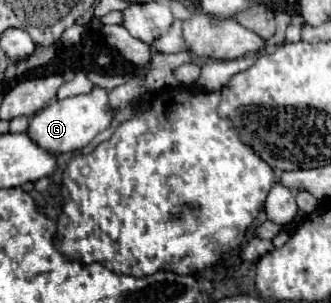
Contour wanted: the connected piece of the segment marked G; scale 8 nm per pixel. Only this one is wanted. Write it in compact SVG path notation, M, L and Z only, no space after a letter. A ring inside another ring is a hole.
M95 88L91 94L55 100L53 104L45 106L41 112L37 112L29 120L27 136L43 150L59 156L65 152L69 154L69 152L85 148L95 138L95 134L99 134L111 124L111 120L113 120L113 114L107 108L107 90Z

